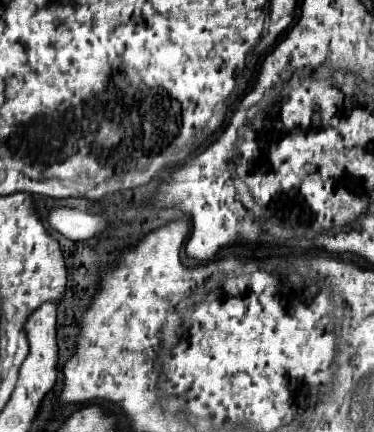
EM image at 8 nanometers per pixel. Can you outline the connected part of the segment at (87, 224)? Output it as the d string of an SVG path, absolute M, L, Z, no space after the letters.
M53 206L47 214L47 222L69 240L87 240L107 228L105 218L69 206Z

